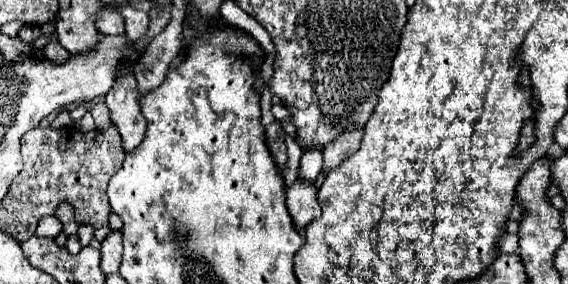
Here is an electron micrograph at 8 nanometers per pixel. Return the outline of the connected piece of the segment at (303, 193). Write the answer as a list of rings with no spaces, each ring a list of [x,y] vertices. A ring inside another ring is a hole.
[[[297,180],[287,192],[287,210],[293,218],[293,226],[301,232],[309,222],[321,216],[321,206],[317,202],[317,190],[311,182]]]

